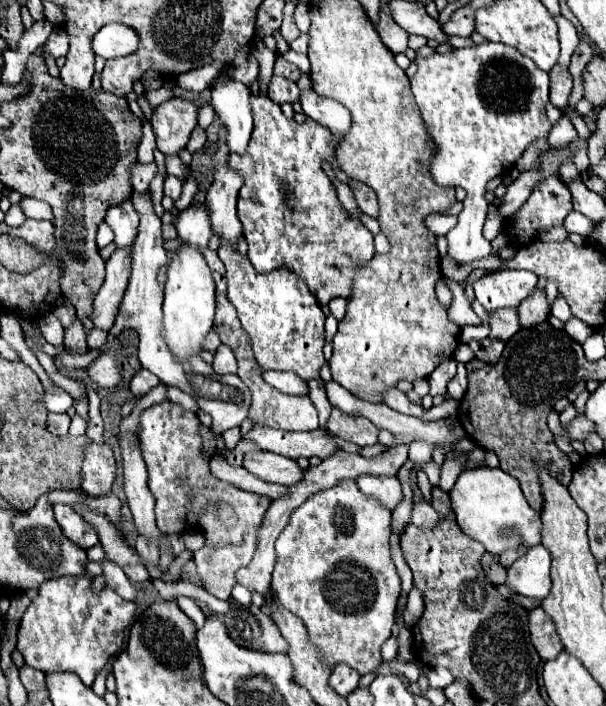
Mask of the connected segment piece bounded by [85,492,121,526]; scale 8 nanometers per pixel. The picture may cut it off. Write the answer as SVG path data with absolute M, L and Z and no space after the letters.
M109 492L103 498L87 498L85 504L89 508L97 508L97 512L105 514L115 526L119 526L119 520L121 520L121 500L113 492Z

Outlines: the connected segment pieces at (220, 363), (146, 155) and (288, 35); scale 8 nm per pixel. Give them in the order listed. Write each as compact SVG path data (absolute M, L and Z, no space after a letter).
M219 346L219 350L215 352L215 362L213 362L213 370L217 374L237 374L237 360L231 352L231 348L227 346Z
M143 118L143 138L139 142L139 162L153 162L153 150L155 150L155 136L151 130L151 124Z
M289 2L285 4L285 16L283 16L283 24L281 24L281 32L285 36L287 42L293 42L301 32L295 24L295 18L293 18L293 12L295 12L295 2Z

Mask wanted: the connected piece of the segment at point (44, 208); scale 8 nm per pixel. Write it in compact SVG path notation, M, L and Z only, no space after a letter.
M23 198L19 202L23 214L27 218L35 218L35 220L53 220L53 214L51 214L51 208L45 204L45 202L37 202L33 198Z

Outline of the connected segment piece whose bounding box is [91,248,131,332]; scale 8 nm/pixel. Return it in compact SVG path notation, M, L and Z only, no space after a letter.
M131 248L127 252L115 250L105 266L107 266L107 276L99 294L95 296L93 316L91 316L93 328L99 328L103 332L111 330L115 316L119 312L121 298L127 290L129 284L127 280L131 274Z

